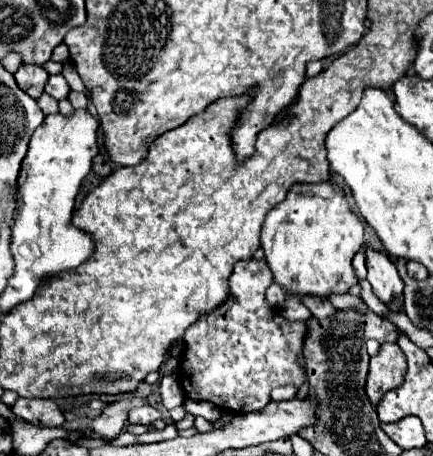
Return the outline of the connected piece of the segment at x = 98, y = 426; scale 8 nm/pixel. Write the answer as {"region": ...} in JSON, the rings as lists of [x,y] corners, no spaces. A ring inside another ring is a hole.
{"region":[[[129,397],[129,399],[119,399],[119,401],[113,401],[109,403],[103,413],[91,423],[91,431],[103,439],[113,439],[117,437],[121,431],[123,431],[123,425],[125,425],[125,419],[127,419],[127,413],[133,409],[133,407],[139,407],[139,405],[149,405],[147,399],[143,397]]]}

